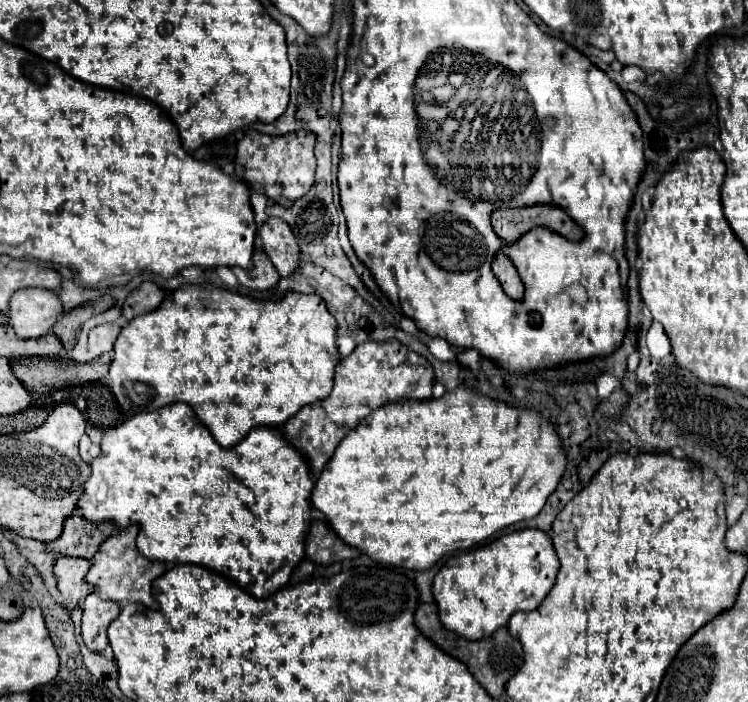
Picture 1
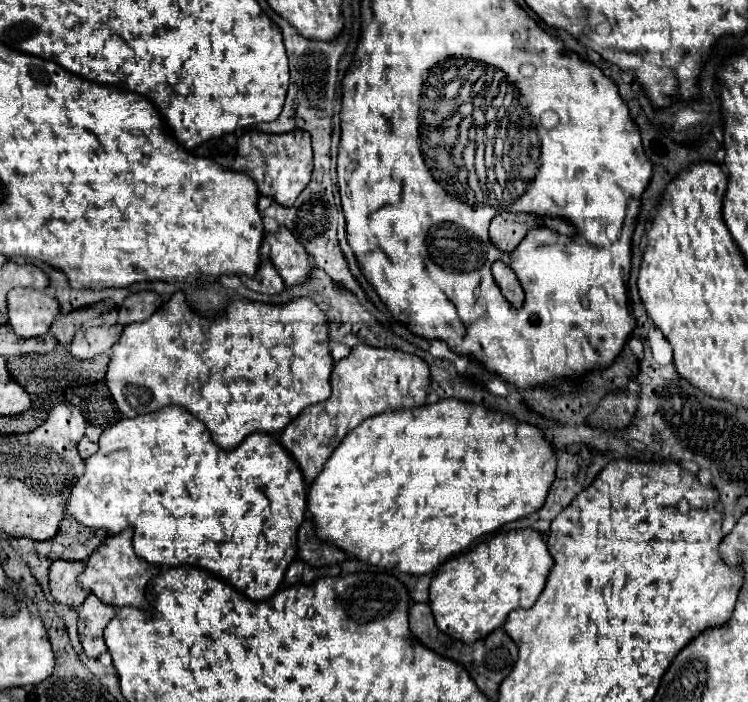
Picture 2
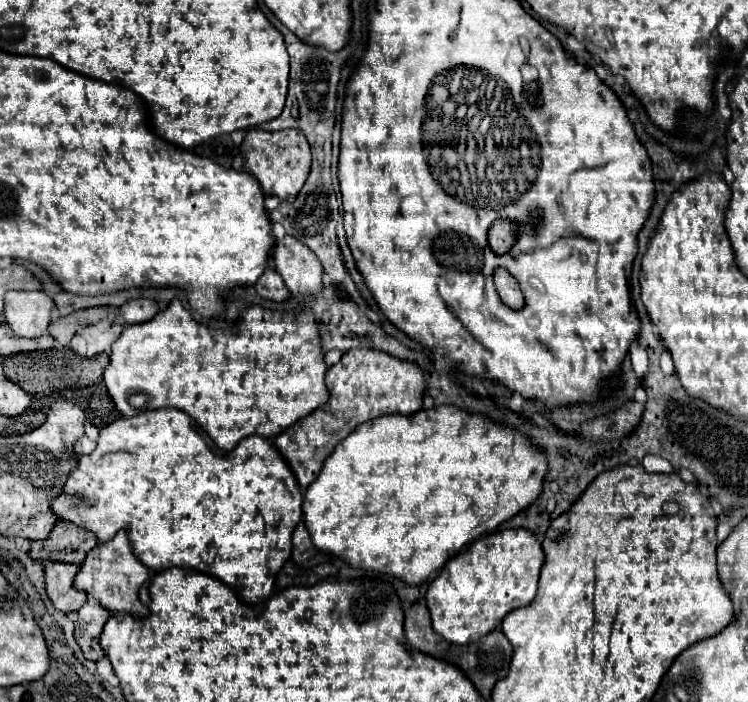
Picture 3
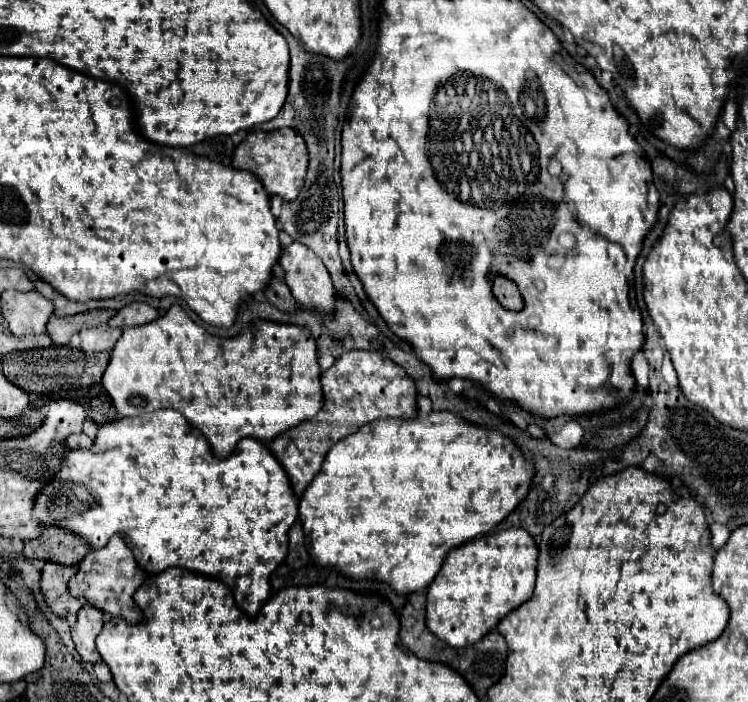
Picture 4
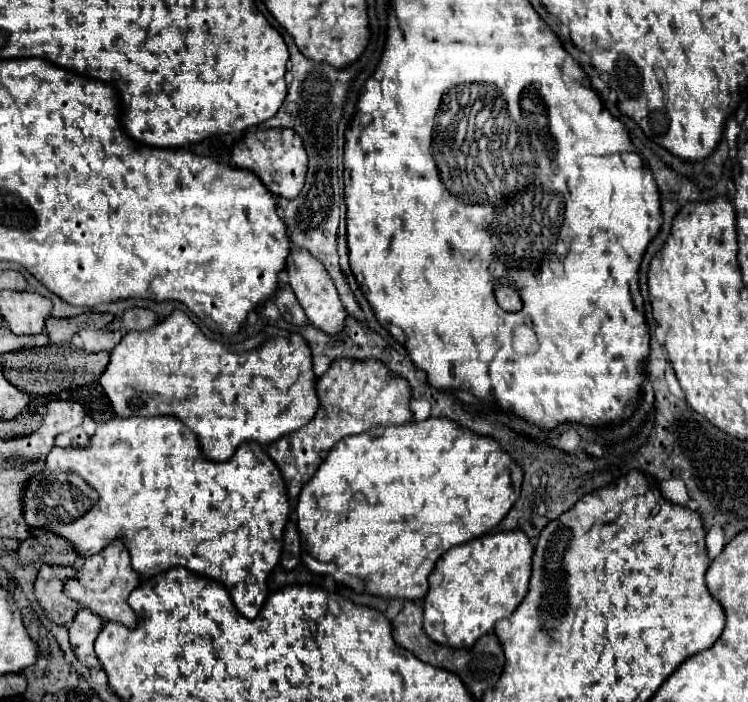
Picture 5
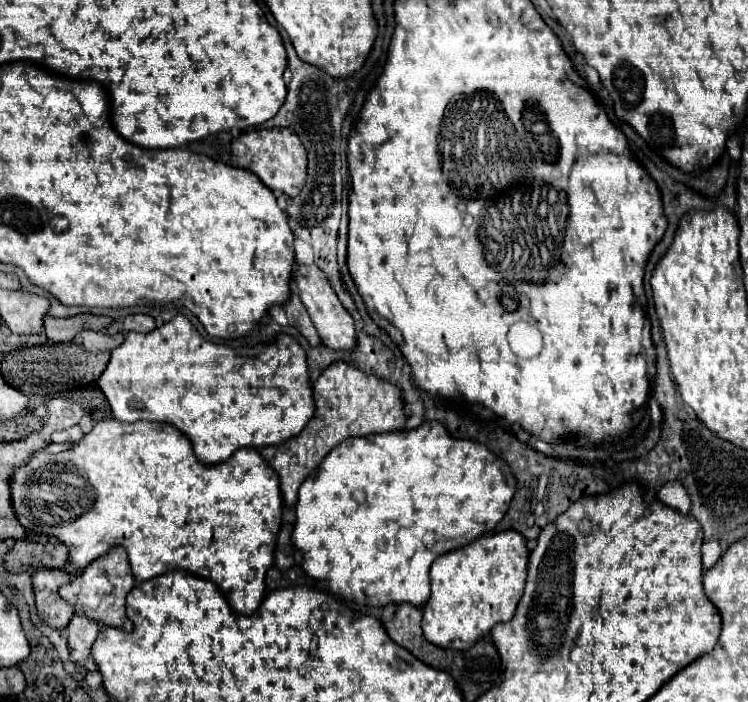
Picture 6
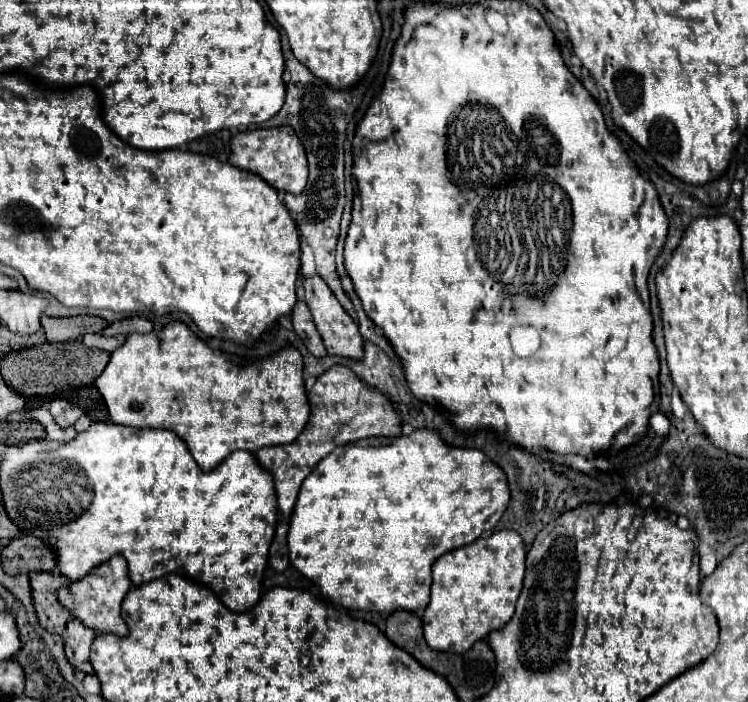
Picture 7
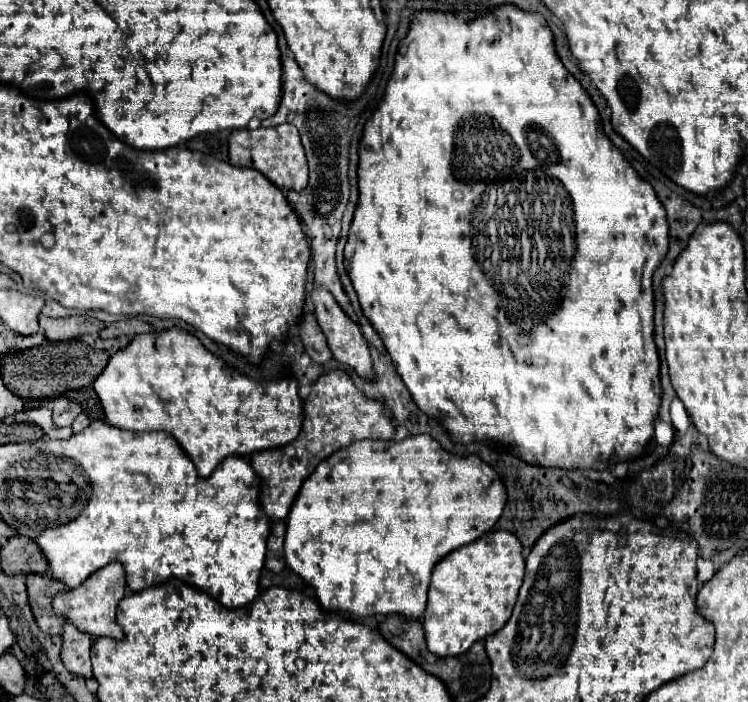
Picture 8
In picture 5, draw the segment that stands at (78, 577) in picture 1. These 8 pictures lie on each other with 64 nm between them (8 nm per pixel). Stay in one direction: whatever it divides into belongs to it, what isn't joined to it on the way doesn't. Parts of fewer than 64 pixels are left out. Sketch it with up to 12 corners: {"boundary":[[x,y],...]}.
{"boundary":[[42,566],[34,594],[46,616],[68,624],[78,602],[62,594],[74,568]]}

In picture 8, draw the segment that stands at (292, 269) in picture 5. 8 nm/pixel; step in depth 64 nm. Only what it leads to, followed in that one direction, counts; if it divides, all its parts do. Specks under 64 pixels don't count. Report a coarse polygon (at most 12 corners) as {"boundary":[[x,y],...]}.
{"boundary":[[330,292],[312,298],[334,358],[372,382],[368,344]]}

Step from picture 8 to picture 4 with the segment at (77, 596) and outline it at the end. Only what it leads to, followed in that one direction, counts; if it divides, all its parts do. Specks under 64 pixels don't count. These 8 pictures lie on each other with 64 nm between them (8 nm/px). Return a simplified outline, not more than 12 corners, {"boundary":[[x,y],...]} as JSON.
{"boundary":[[120,536],[90,550],[68,582],[112,618],[142,622],[146,574]]}

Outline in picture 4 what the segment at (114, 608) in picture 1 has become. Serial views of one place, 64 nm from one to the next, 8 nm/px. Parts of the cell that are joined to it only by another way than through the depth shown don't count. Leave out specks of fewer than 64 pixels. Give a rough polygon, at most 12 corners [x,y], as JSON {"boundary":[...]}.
{"boundary":[[80,608],[72,640],[84,662],[102,662],[94,640],[104,626],[100,610]]}

